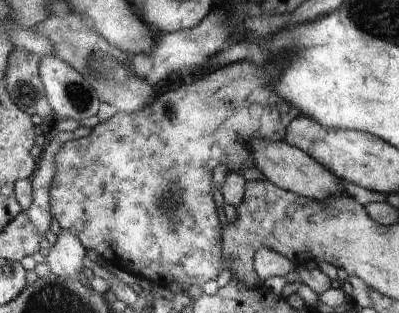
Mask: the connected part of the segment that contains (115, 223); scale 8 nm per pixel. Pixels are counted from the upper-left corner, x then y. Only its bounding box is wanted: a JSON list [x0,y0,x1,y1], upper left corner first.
[49,62,299,288]

